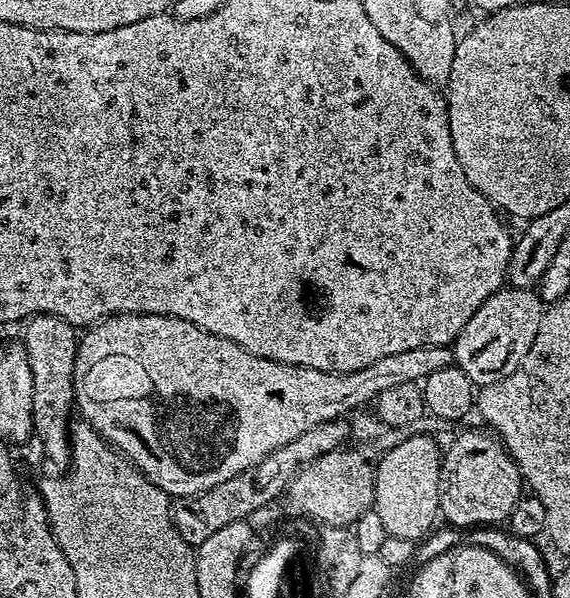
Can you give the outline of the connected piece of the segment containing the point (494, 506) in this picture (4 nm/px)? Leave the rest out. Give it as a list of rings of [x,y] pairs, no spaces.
[[[482,431],[461,433],[441,456],[439,516],[447,519],[446,523],[453,529],[466,530],[474,524],[502,525],[520,501],[525,488],[519,467],[512,462],[502,439],[496,438],[490,431]]]

